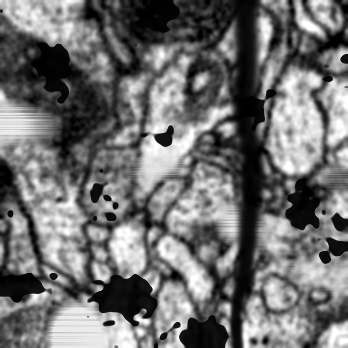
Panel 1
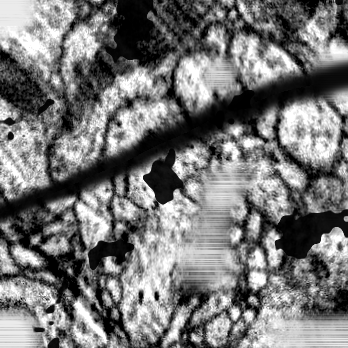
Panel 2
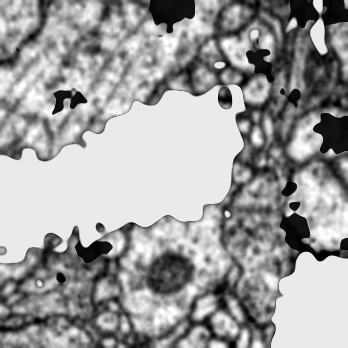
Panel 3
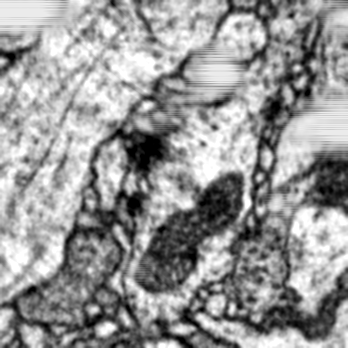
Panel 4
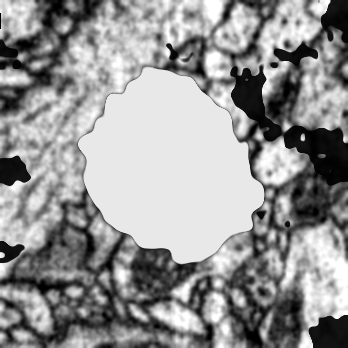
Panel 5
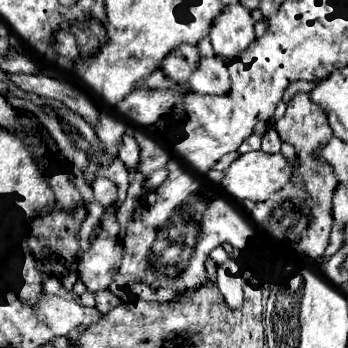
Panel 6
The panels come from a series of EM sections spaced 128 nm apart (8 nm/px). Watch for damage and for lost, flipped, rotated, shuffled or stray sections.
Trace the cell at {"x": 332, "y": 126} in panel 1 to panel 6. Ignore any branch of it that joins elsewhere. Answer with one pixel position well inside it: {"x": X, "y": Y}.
{"x": 252, "y": 177}

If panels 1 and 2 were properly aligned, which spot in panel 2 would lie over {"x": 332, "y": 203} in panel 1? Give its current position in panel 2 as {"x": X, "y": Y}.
{"x": 343, "y": 172}

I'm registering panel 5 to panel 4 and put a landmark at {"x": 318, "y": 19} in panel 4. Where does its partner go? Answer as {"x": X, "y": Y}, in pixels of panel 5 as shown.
{"x": 314, "y": 30}

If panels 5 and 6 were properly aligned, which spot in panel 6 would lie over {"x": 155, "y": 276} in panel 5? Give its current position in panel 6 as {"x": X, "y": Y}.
{"x": 168, "y": 263}

